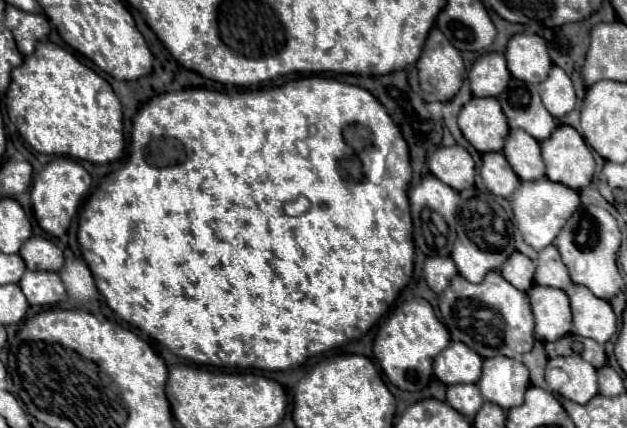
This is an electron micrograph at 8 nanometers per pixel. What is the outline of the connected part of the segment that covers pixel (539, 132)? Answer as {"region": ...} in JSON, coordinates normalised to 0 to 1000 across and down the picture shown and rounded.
{"region":[[[813,185],[810,203],[791,227],[813,297],[836,301],[855,329],[868,329],[887,301],[887,278],[864,250],[858,213],[826,185]]]}

